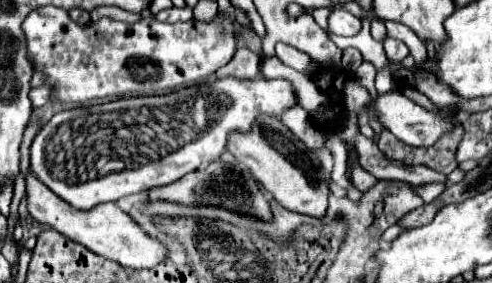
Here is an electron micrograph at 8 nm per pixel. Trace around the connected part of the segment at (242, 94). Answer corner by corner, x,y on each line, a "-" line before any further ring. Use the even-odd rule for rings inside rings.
225,77
209,79
207,83
183,87
165,95
125,97
119,101
79,107
53,115
53,119
39,131
31,145
33,175
69,205
87,211
99,203
117,201
125,195
169,185
191,171
207,167
225,151
229,131
249,131
257,115
267,113
279,117
285,109
297,105
291,83
283,79
257,77
251,81
239,81
235,77

